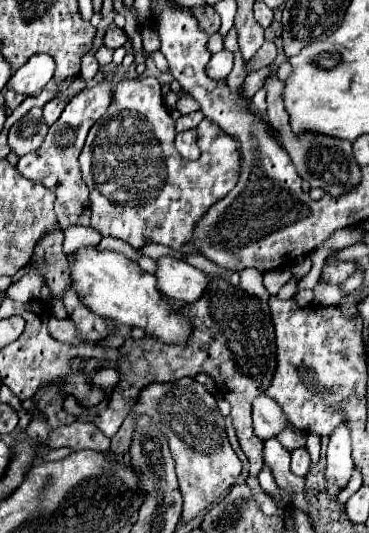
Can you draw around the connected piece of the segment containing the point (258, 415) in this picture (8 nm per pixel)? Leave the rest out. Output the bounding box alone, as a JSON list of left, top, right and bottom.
[253,395,287,441]

